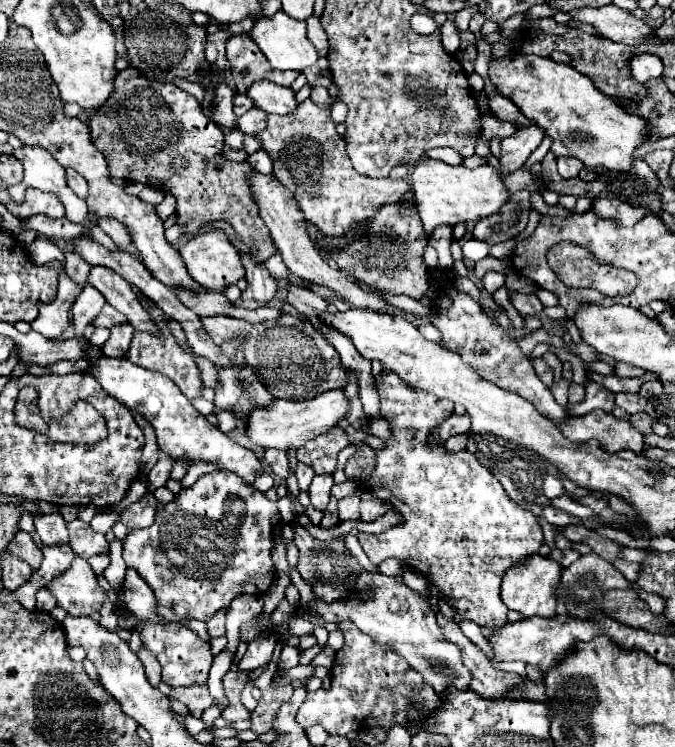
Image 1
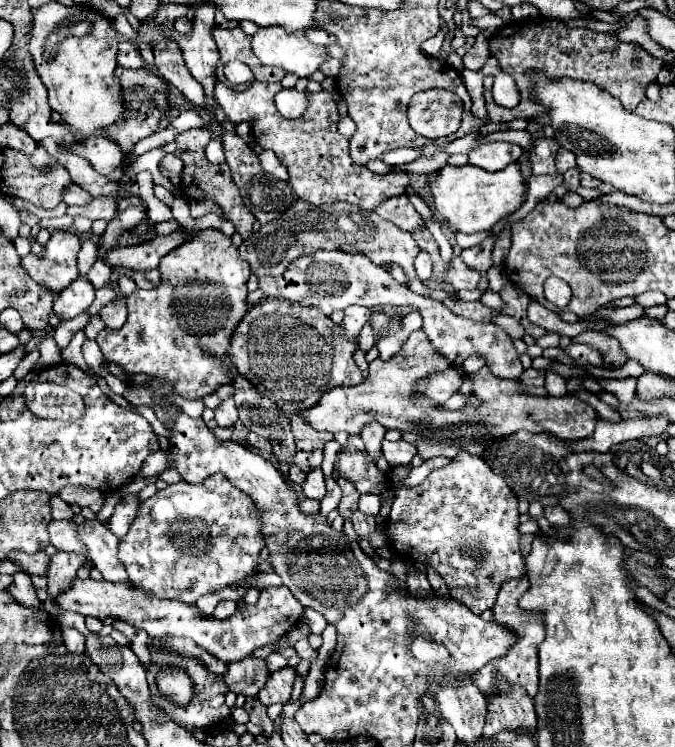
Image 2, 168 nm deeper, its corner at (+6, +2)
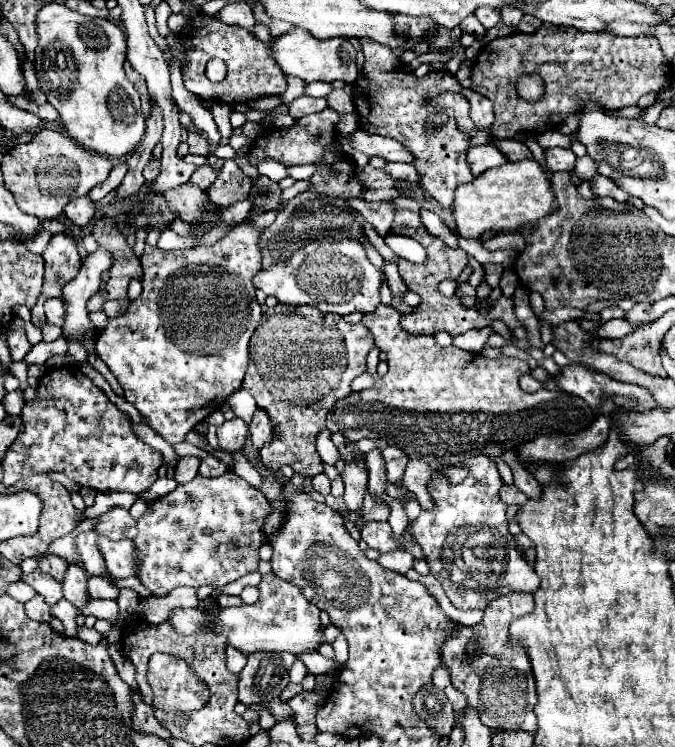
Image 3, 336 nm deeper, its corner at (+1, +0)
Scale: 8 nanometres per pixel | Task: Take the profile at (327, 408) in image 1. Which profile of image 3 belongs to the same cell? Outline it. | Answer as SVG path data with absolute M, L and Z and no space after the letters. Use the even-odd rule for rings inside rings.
M379 305L373 313L363 315L361 323L375 337L375 345L387 353L389 371L377 379L373 387L349 393L329 411L327 429L331 433L341 433L349 441L385 439L389 445L405 451L409 459L419 459L431 465L431 469L439 469L445 465L457 465L475 455L501 457L505 451L517 451L521 443L527 439L533 441L537 435L573 435L581 429L587 429L595 421L595 415L585 405L585 401L581 401L581 397L573 397L569 393L559 395L557 391L547 389L525 393L519 387L519 377L529 369L527 361L513 357L487 359L483 355L457 349L455 345L441 347L435 343L433 335L413 335L405 331L397 323L397 311L385 305Z

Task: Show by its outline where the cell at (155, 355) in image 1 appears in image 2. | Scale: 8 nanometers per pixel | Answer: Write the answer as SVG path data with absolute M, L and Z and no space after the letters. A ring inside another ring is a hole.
M204 229L196 233L196 239L192 239L192 243L184 243L184 247L178 247L176 251L164 255L158 269L160 285L148 291L136 289L128 297L128 321L122 325L122 329L100 331L96 343L104 359L120 365L126 375L134 377L142 373L150 381L146 383L146 387L158 385L152 397L152 411L166 427L172 427L176 417L172 389L184 399L202 399L214 393L220 385L232 383L232 379L236 377L238 369L228 357L228 347L234 329L248 311L246 281L250 277L250 267L248 263L244 263L244 259L240 259L238 247L228 235L218 229ZM164 403L172 403L172 411L164 411Z

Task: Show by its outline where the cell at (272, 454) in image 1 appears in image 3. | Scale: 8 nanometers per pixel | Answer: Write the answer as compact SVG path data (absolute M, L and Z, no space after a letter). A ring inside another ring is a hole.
M255 411L251 423L249 423L249 435L251 435L251 443L261 449L269 439L273 439L273 429L269 429L269 419L263 411Z

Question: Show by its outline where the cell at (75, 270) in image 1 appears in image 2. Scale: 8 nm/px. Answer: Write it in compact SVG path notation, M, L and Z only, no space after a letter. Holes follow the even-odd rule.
M56 231L44 247L44 255L29 253L21 258L21 265L36 283L46 287L52 295L60 293L72 279L78 277L76 255L80 239L74 233Z

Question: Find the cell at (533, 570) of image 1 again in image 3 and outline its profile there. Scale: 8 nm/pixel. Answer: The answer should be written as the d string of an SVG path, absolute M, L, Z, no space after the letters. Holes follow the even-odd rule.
M511 593L507 597L499 597L489 603L487 617L479 625L469 629L459 627L455 637L445 641L443 645L443 663L449 667L453 687L467 697L467 703L479 711L481 721L491 731L537 729L537 717L533 713L537 705L537 693L535 693L537 687L533 681L533 669L529 669L529 657L525 657L525 649L521 649L521 645L509 645L511 619L525 615L531 609L533 609L531 593ZM469 639L473 639L477 643L477 649L481 651L471 665L467 665L463 657Z

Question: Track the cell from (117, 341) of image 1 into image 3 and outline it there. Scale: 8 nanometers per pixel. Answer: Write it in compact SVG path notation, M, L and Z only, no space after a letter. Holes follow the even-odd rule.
M119 299L119 301L107 301L103 305L103 311L109 315L109 317L121 317L125 315L125 309L129 309L129 299Z

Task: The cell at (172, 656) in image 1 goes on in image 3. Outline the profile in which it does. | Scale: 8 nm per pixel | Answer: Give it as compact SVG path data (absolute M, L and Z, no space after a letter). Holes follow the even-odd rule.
M227 647L227 669L229 669L231 673L239 675L241 669L245 667L245 663L247 663L247 657L245 657L243 653L239 653L239 651L233 649L233 647Z

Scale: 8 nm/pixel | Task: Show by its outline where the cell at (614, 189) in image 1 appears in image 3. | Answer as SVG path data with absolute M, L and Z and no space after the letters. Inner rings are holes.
M493 139L491 143L495 143L505 153L505 157L509 161L521 161L521 159L531 157L531 151L523 141L517 141L517 139Z

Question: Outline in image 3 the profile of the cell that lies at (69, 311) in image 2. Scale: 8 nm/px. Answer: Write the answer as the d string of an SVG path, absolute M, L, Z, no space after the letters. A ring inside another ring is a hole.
M59 297L49 299L45 303L45 317L47 317L47 323L61 327L65 323L65 303Z

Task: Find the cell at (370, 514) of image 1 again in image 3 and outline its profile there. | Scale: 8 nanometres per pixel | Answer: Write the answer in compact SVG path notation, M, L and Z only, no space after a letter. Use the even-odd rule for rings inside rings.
M371 521L371 523L363 525L361 537L365 539L365 543L367 543L369 547L379 549L381 553L387 553L387 551L397 549L397 543L395 543L395 539L393 539L391 527L389 527L389 523L385 523L385 521Z

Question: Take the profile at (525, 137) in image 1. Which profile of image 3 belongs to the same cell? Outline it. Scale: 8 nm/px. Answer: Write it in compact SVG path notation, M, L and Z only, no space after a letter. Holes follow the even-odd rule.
M477 145L477 147L471 147L467 151L467 161L469 161L469 167L471 167L471 173L477 177L481 175L483 171L487 169L493 169L493 167L499 167L499 165L505 165L505 157L501 157L501 151L495 149L495 145Z

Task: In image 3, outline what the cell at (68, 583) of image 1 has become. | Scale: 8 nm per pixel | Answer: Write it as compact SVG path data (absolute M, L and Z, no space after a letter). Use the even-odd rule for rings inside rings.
M269 573L263 577L259 585L259 601L255 605L241 605L241 607L227 607L219 609L217 613L201 611L197 607L193 609L173 609L169 619L177 633L181 635L193 635L193 633L217 633L227 637L227 645L235 647L243 655L269 651L289 651L293 655L315 651L323 643L321 635L321 623L319 623L319 609L309 603L301 589L279 579L277 575Z

